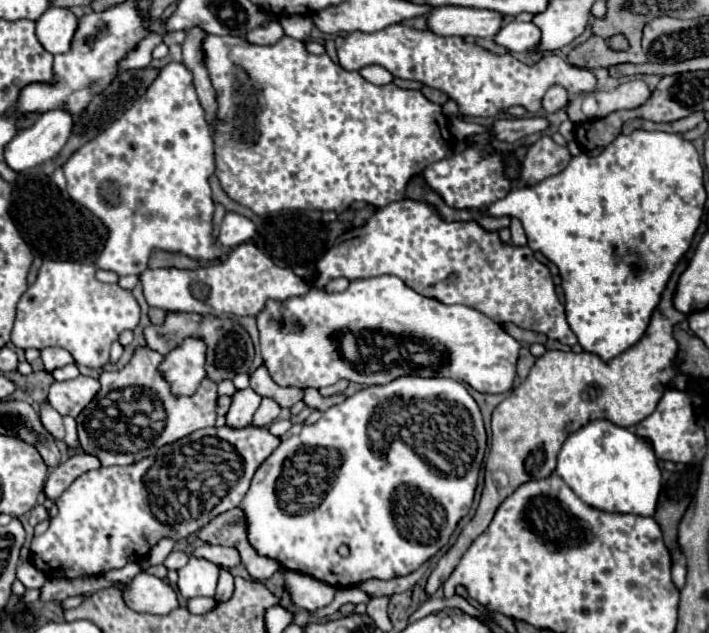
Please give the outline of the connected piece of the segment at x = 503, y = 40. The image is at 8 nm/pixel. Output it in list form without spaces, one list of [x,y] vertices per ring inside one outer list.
[[[511,21],[511,23],[503,25],[503,29],[499,29],[499,33],[493,37],[493,41],[497,45],[507,47],[511,53],[523,53],[523,51],[531,49],[533,45],[537,45],[539,35],[541,33],[533,23]]]

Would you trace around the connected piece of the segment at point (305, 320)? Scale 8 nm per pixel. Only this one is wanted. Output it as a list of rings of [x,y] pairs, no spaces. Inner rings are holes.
[[[395,275],[355,279],[355,281],[351,281],[351,285],[343,293],[327,293],[323,289],[311,289],[307,295],[293,297],[293,299],[287,299],[283,303],[267,301],[265,309],[257,315],[257,327],[259,327],[259,339],[261,339],[261,357],[263,357],[265,365],[267,365],[269,375],[273,377],[273,381],[277,385],[281,385],[281,387],[299,387],[299,389],[307,389],[307,387],[321,389],[321,387],[337,383],[339,379],[349,379],[349,381],[365,383],[365,385],[383,385],[383,383],[389,383],[389,381],[393,381],[393,379],[397,379],[401,375],[419,375],[419,377],[451,377],[451,379],[457,379],[457,381],[465,381],[479,393],[505,393],[505,391],[509,391],[513,387],[515,365],[517,365],[517,357],[519,357],[519,349],[521,349],[519,341],[515,341],[499,323],[495,323],[487,315],[479,313],[477,309],[471,309],[471,307],[465,307],[465,305],[443,305],[437,299],[427,299],[427,297],[415,293],[411,287],[407,287]],[[423,341],[427,341],[431,351],[437,351],[441,355],[441,359],[439,359],[439,363],[435,367],[425,365]]]

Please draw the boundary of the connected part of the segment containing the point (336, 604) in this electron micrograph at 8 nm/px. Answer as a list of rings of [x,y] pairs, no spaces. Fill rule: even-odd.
[[[357,587],[339,589],[337,595],[335,595],[335,599],[333,599],[333,603],[331,603],[329,607],[321,609],[321,611],[315,611],[315,613],[317,613],[319,617],[323,617],[323,615],[329,615],[329,613],[335,613],[343,603],[353,603],[353,605],[357,605],[357,603],[367,603],[367,601],[369,601],[369,595],[363,593],[363,591],[357,589]]]

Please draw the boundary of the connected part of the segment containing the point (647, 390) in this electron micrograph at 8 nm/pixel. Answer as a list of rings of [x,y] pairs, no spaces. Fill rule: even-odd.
[[[661,309],[653,311],[651,323],[645,335],[627,351],[613,357],[611,361],[601,361],[593,353],[565,353],[565,351],[547,351],[543,357],[535,361],[527,379],[511,391],[493,411],[491,419],[491,453],[485,463],[485,487],[481,493],[481,501],[475,517],[465,525],[455,545],[439,559],[435,569],[427,579],[427,595],[433,595],[443,581],[453,573],[461,555],[479,537],[487,525],[491,523],[497,507],[505,497],[509,497],[521,483],[533,479],[545,479],[555,471],[555,459],[563,445],[563,441],[579,427],[583,427],[591,419],[607,419],[615,425],[623,425],[625,429],[637,425],[645,417],[655,411],[657,401],[661,399],[667,385],[675,385],[679,389],[687,389],[691,385],[689,377],[675,371],[675,353],[677,341],[673,339],[673,325],[685,319],[683,313],[673,313],[663,317]],[[589,393],[589,401],[581,403],[581,399]],[[495,471],[507,473],[507,485],[497,487],[493,481]]]

